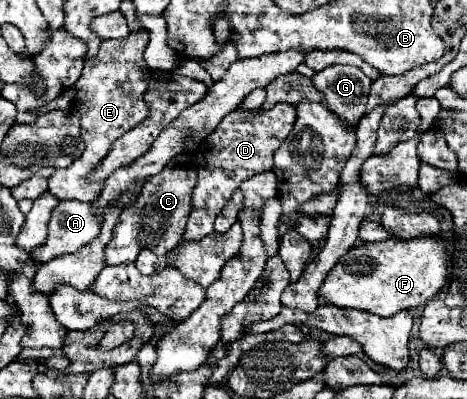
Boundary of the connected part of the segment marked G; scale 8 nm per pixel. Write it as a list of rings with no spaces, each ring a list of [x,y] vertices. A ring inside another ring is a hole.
[[[331,65],[313,75],[315,87],[325,95],[329,111],[349,125],[357,125],[365,115],[371,79],[351,65]]]

